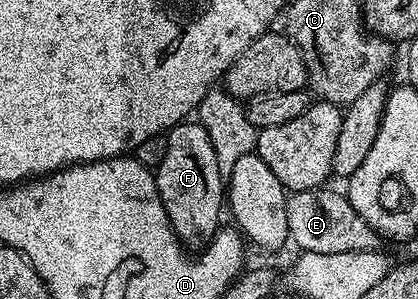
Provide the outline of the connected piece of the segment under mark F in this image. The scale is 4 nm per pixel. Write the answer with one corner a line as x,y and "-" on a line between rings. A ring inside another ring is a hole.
198,121
178,123
166,132
165,138
165,158
153,171
161,205
165,205
165,213
180,243
188,249
202,249
221,229
219,218
225,215
225,180
218,172
209,134

